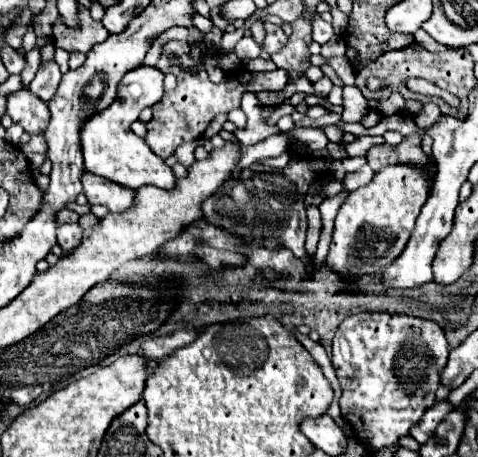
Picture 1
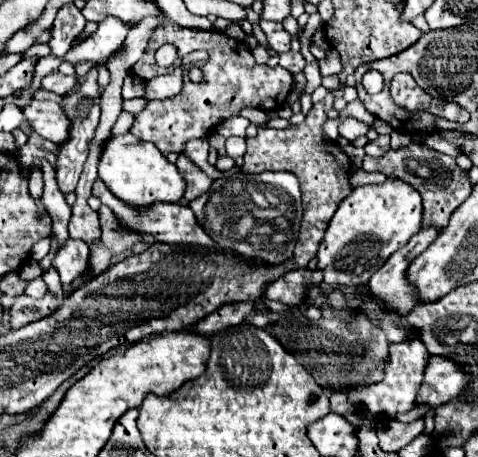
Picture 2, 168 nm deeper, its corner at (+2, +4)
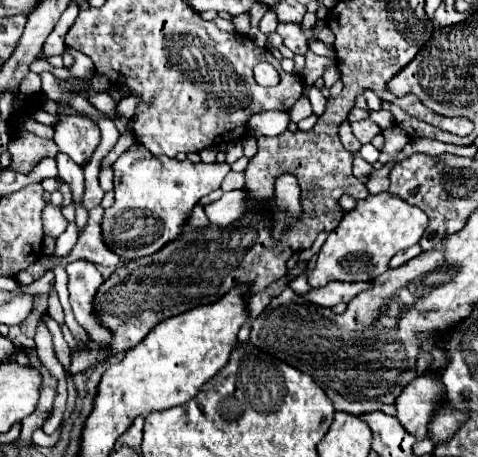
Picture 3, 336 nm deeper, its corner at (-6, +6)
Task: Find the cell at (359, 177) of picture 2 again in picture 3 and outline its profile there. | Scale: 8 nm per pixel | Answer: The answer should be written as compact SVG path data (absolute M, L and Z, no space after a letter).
M390 160L390 162L386 162L380 170L374 170L374 172L368 176L366 188L368 188L372 194L378 194L378 192L382 192L382 190L386 190L386 188L390 186L388 174L390 174L390 168L392 168L394 164L396 164L396 162Z

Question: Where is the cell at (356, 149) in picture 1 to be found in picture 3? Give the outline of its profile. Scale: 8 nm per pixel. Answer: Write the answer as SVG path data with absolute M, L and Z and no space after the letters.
M390 126L386 132L386 144L382 148L382 152L388 152L388 154L396 154L404 148L406 144L406 134L398 128L398 126Z

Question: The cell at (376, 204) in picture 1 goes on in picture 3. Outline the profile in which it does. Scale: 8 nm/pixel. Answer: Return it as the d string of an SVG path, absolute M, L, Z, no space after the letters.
M388 192L370 194L368 198L358 200L356 208L346 212L338 228L328 234L318 252L316 270L308 274L308 284L312 288L320 288L330 280L370 282L388 270L388 262L396 252L418 244L426 226L428 218L420 208L408 206L408 202Z

